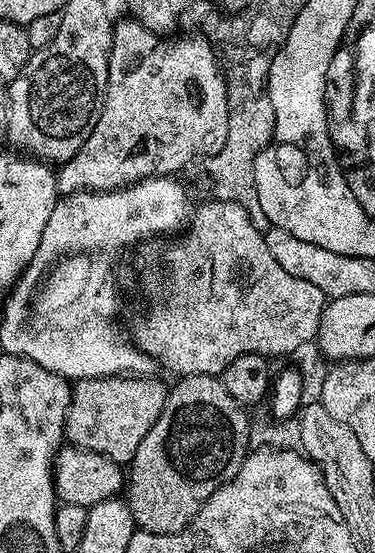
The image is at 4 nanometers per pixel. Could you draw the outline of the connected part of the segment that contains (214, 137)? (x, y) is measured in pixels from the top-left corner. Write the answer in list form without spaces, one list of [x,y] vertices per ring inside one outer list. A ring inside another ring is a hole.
[[[117,21],[112,27],[104,103],[82,148],[59,167],[56,189],[61,195],[73,194],[75,190],[119,190],[144,178],[172,176],[177,173],[175,170],[182,169],[199,154],[218,154],[226,144],[228,89],[224,87],[224,75],[211,42],[203,36],[161,36],[148,31],[138,21],[127,21]]]

